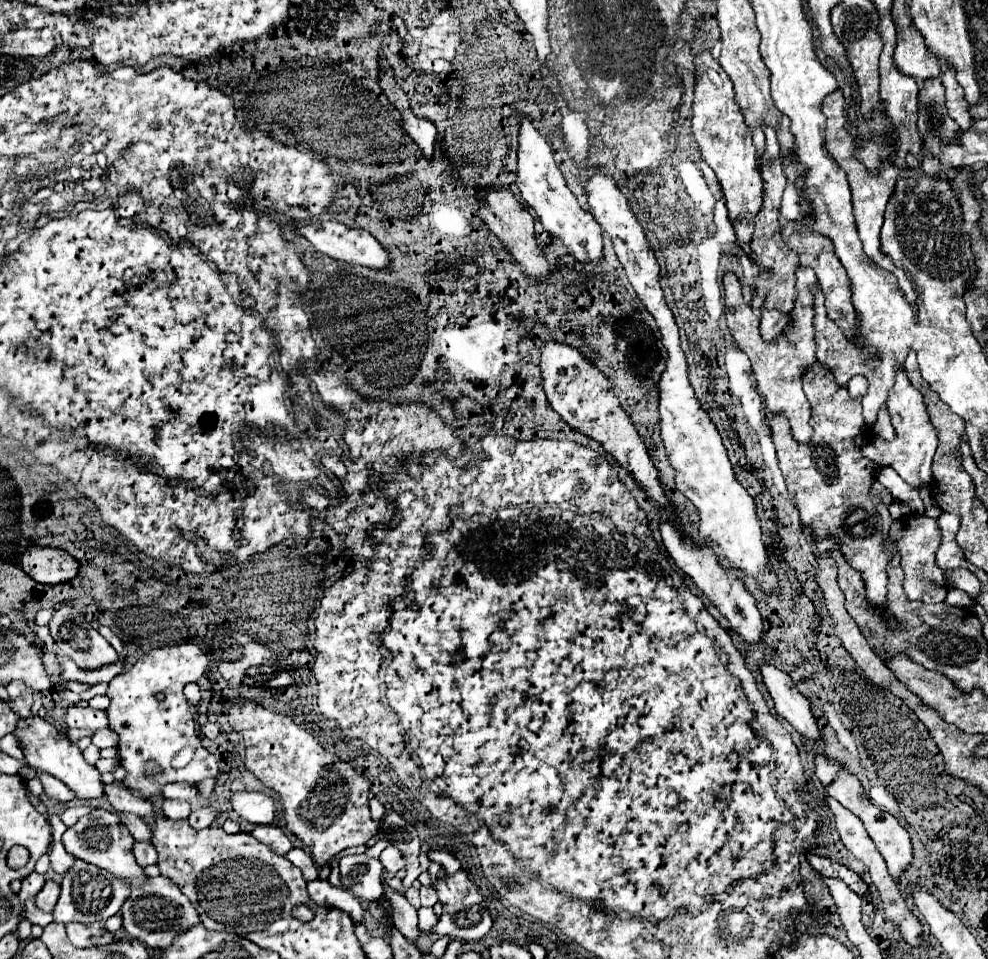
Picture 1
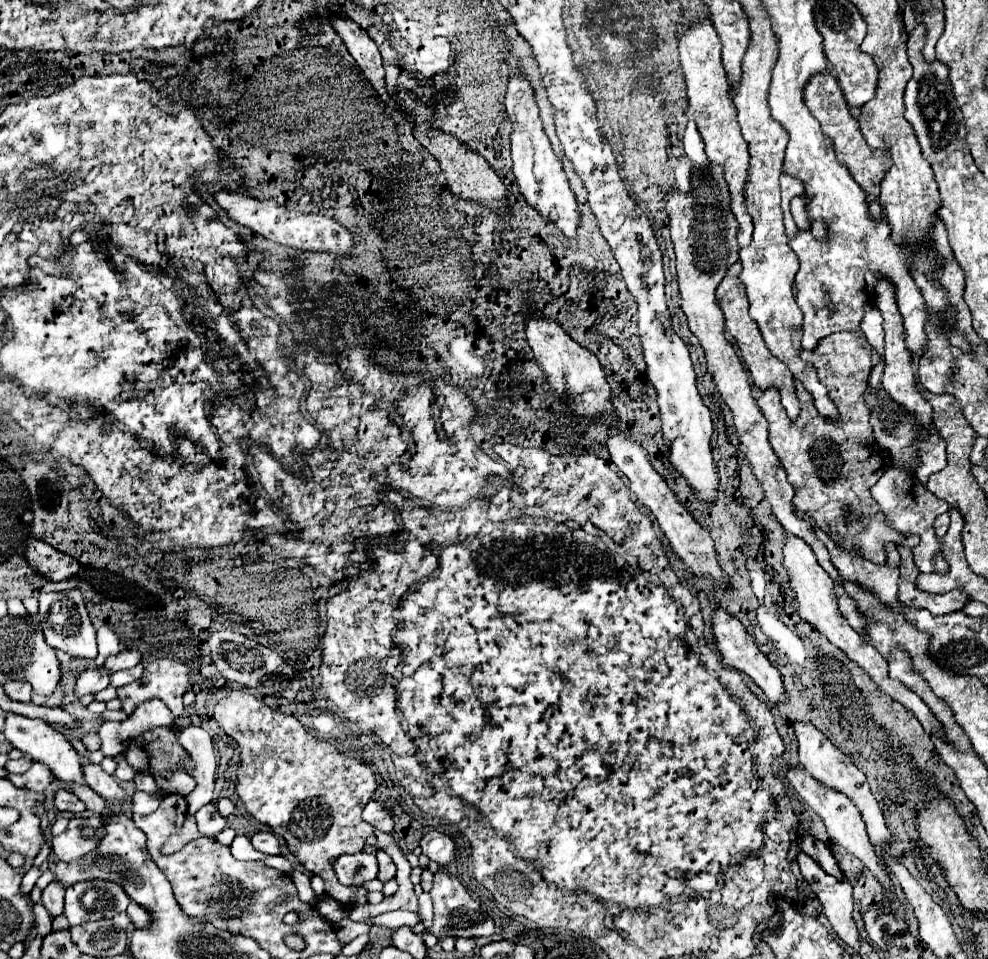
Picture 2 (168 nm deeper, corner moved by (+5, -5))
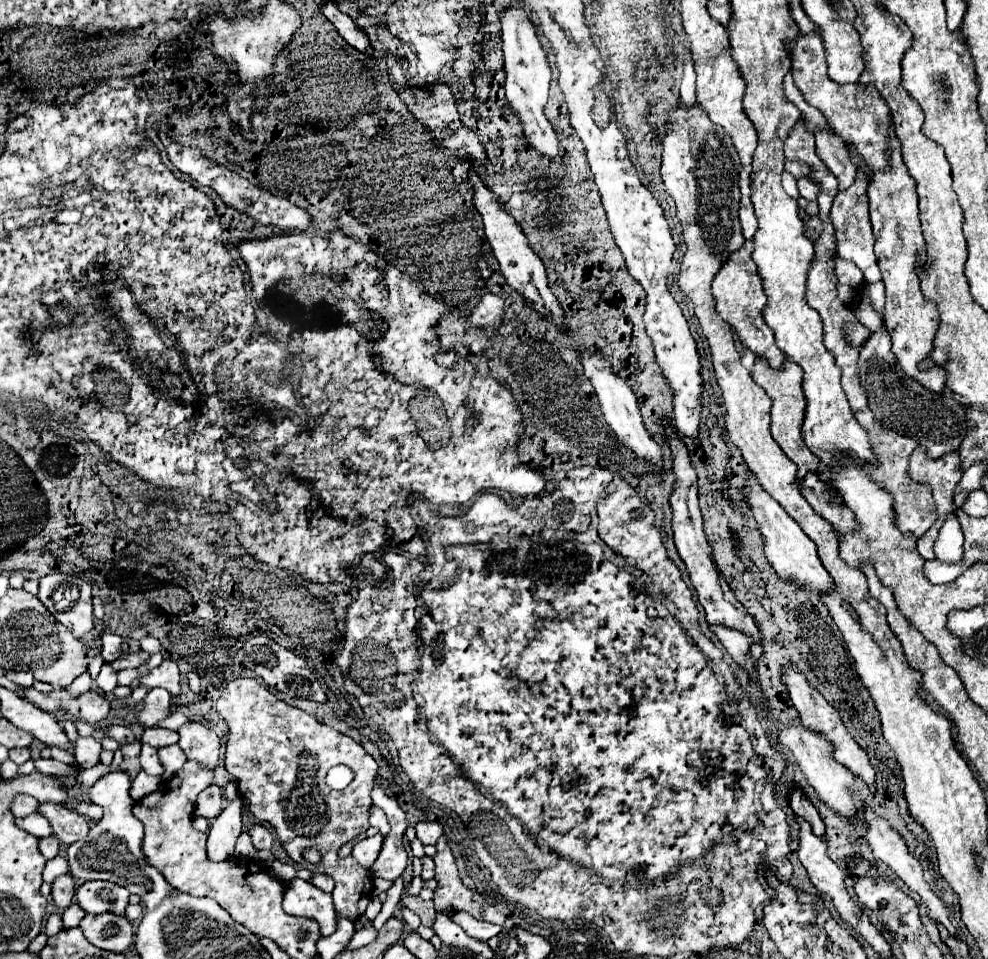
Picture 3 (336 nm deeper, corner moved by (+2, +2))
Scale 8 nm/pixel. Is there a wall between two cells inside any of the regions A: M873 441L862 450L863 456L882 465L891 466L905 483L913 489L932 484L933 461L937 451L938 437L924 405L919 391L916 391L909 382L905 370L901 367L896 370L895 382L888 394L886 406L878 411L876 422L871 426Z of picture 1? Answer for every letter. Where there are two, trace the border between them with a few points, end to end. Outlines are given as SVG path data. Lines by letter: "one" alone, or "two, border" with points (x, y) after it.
A: two, border (886, 406), (890, 424), (895, 433), (894, 439), (888, 442), (877, 438), (873, 439)

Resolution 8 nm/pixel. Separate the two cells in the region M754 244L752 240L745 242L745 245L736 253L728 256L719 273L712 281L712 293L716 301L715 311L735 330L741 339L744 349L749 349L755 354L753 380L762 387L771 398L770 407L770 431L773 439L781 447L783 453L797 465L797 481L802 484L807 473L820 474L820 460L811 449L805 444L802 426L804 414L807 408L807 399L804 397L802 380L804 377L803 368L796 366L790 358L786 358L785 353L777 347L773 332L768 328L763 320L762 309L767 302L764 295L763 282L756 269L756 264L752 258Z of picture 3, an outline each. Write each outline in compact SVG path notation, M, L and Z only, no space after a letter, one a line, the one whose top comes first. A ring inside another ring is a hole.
M752 240L746 241L739 251L728 256L727 262L724 262L719 273L715 275L712 281L712 293L716 301L715 311L732 327L732 330L735 330L745 350L749 349L756 358L766 360L773 369L781 369L786 356L777 347L772 329L768 328L763 320L762 309L767 297L764 295L763 282L752 258L752 250L754 250Z
M756 358L752 377L755 383L762 387L768 397L771 398L770 431L783 453L797 465L798 484L802 484L807 473L815 473L818 476L820 474L819 457L815 456L811 449L808 449L802 433L804 414L807 408L807 399L804 397L802 386L803 368L796 366L796 363L790 360L790 358L786 358L781 369L773 369L766 360Z

